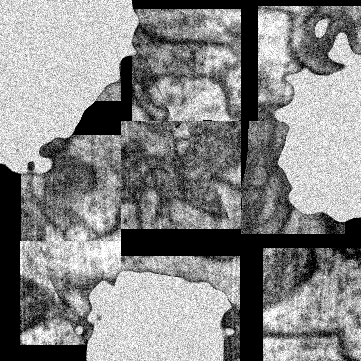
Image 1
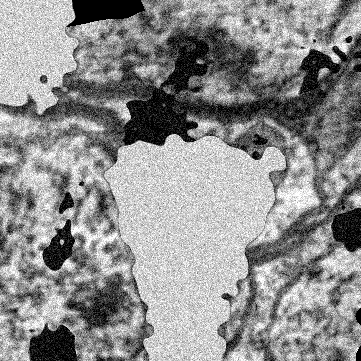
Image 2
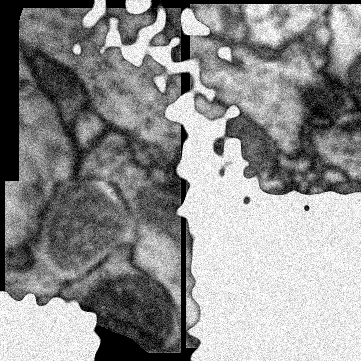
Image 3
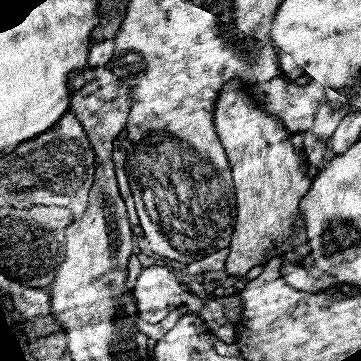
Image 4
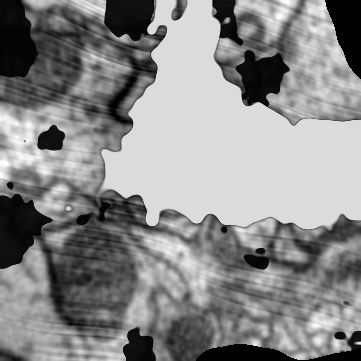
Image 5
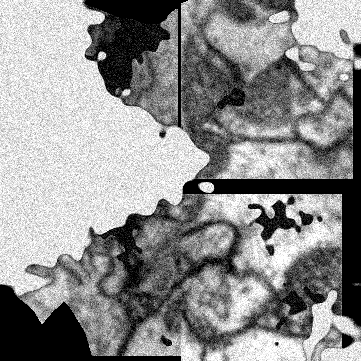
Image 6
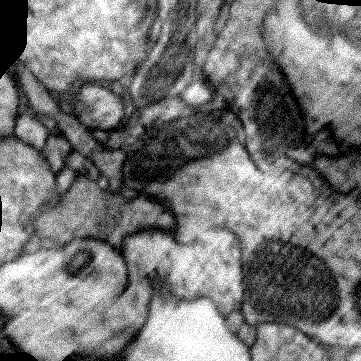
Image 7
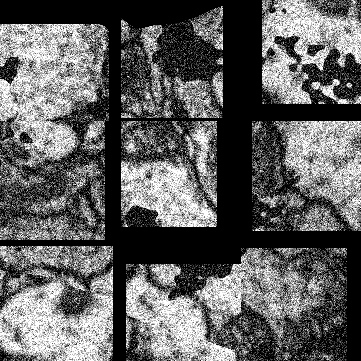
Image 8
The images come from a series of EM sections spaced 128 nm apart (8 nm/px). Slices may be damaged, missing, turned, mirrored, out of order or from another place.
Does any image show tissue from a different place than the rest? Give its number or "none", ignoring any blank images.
2

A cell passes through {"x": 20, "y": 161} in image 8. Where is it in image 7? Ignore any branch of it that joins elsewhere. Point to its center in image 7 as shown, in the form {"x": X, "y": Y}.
{"x": 97, "y": 107}

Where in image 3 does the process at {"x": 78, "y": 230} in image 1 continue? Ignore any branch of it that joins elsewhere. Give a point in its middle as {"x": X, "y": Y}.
{"x": 322, "y": 37}

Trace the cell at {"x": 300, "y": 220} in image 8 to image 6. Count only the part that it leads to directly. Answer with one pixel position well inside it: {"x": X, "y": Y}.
{"x": 343, "y": 115}

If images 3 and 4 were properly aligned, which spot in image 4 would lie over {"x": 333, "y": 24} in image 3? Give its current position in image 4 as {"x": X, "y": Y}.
{"x": 353, "y": 152}

